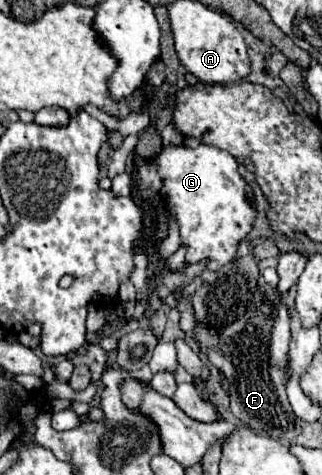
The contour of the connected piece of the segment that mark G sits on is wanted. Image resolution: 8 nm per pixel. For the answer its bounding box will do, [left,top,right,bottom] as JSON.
[137,144,255,270]

